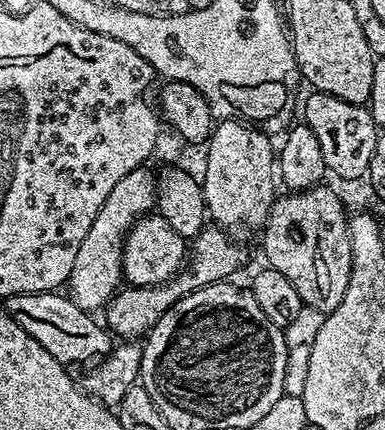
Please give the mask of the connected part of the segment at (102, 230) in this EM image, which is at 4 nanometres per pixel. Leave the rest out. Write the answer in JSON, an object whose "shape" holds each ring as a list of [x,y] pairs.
{"shape":[[[143,166],[132,170],[132,174],[124,174],[124,178],[116,182],[104,206],[100,206],[100,214],[96,214],[96,222],[92,222],[88,234],[84,234],[84,242],[80,242],[80,250],[76,250],[76,259],[72,261],[72,274],[68,281],[68,295],[76,306],[80,306],[80,310],[94,314],[97,313],[97,308],[98,311],[105,309],[112,297],[123,287],[122,247],[126,241],[126,235],[130,233],[130,227],[135,224],[139,216],[149,213],[156,204],[156,176],[148,169],[149,167]]]}

